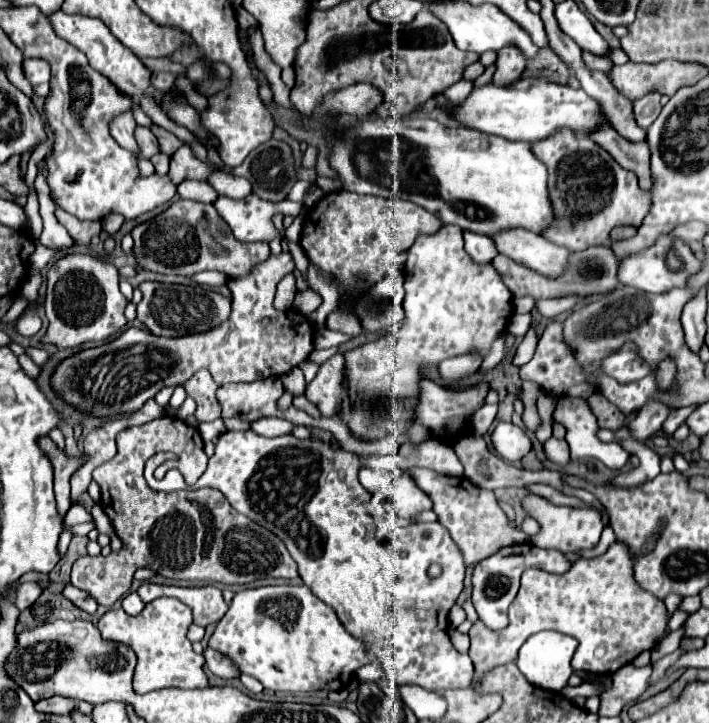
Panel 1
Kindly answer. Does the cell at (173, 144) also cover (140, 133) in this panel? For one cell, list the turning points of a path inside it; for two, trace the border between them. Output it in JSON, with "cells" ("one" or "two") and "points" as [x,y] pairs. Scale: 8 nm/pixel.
{"cells":"two","points":[[151,129],[152,132],[154,132],[156,138],[158,139],[158,143],[160,144],[160,151]]}

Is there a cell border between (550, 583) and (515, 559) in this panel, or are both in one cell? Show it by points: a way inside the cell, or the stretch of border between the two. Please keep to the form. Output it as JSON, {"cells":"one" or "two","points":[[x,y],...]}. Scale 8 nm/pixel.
{"cells":"two","points":[[509,621],[508,609],[518,594],[520,579],[526,569],[535,567],[536,569],[546,570],[553,574],[564,574],[572,564]]}

